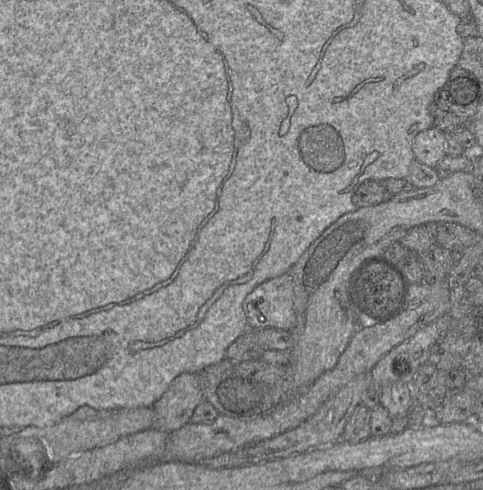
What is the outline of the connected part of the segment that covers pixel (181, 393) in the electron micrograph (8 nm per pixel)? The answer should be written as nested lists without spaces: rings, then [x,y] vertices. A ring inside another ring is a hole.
[[[186,372],[178,375],[152,406],[152,427],[168,433],[177,431],[190,422],[195,408],[203,400],[199,374]]]

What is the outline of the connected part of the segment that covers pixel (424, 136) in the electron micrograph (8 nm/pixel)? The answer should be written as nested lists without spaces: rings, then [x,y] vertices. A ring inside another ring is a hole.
[[[434,126],[420,131],[414,137],[412,150],[415,160],[435,168],[446,155],[446,135]]]

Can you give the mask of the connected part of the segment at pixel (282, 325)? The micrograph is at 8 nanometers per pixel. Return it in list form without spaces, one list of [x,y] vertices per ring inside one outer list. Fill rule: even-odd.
[[[290,272],[256,286],[243,302],[250,329],[292,330],[296,324],[293,281]]]

